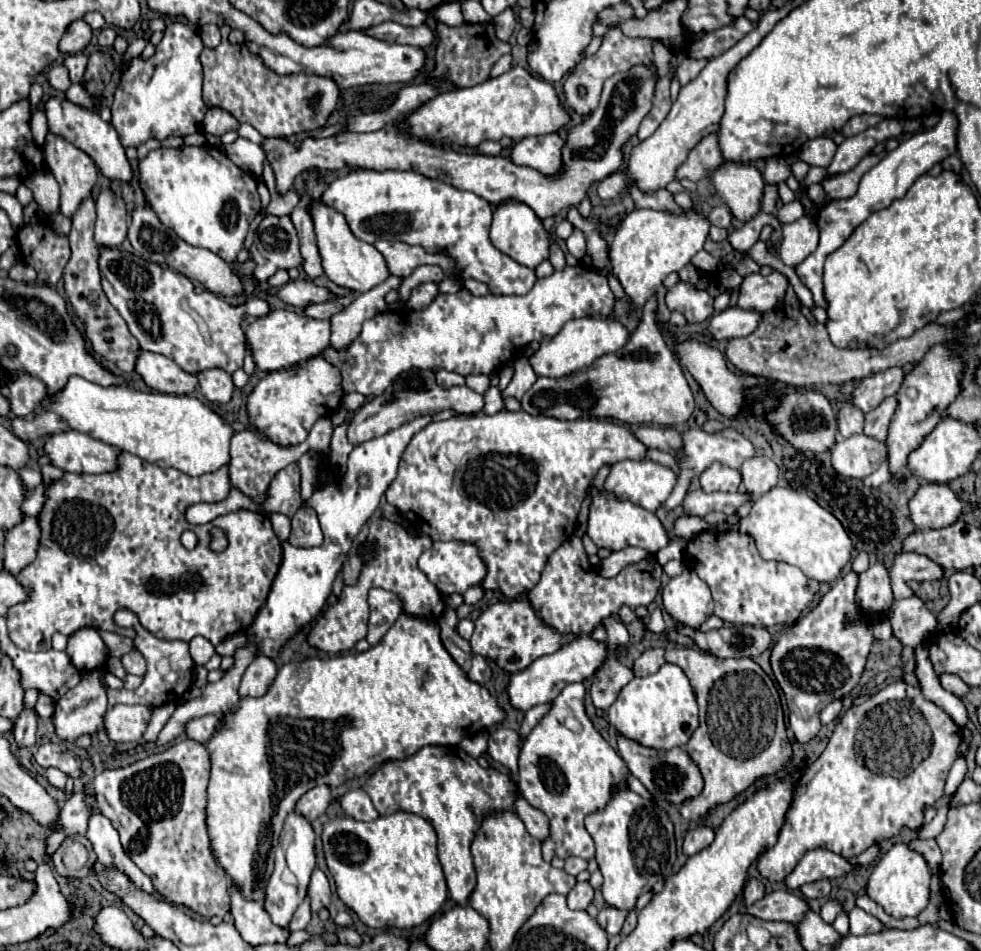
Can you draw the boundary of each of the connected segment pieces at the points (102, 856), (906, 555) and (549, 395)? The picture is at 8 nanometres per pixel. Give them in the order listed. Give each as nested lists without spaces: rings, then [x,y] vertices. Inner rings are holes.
[[[86,790],[86,806],[90,808],[90,824],[88,824],[88,832],[86,838],[92,842],[94,852],[98,856],[98,860],[102,864],[112,864],[116,868],[120,868],[122,872],[128,872],[128,876],[132,876],[134,884],[140,884],[140,888],[144,888],[144,892],[156,892],[152,880],[140,872],[140,868],[128,858],[128,854],[124,852],[118,832],[112,826],[112,822],[98,810],[96,806],[96,798],[90,790]]]
[[[902,552],[902,554],[894,556],[888,574],[890,574],[894,598],[904,598],[908,582],[938,580],[944,574],[944,570],[936,562],[928,560],[926,556],[920,556],[914,552]]]
[[[656,294],[644,304],[640,326],[624,348],[600,356],[590,368],[578,370],[570,376],[538,378],[538,382],[522,396],[522,410],[558,420],[614,418],[626,424],[684,424],[696,408],[694,396],[678,360],[656,326],[654,312],[657,312]]]

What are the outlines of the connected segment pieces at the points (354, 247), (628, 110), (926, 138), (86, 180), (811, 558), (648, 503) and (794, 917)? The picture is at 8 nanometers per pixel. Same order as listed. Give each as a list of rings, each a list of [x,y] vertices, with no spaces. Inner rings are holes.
[[[318,198],[308,204],[308,214],[312,216],[312,222],[314,222],[314,234],[322,256],[324,272],[336,286],[348,288],[352,292],[368,292],[370,288],[382,284],[388,278],[384,256],[380,256],[380,252],[376,252],[372,244],[358,240],[338,210],[326,206]]]
[[[638,64],[626,72],[616,72],[612,78],[604,82],[602,102],[592,112],[592,116],[580,124],[568,128],[568,140],[564,146],[564,172],[558,176],[542,176],[534,168],[524,168],[512,164],[510,158],[502,156],[484,156],[484,154],[460,154],[440,144],[432,144],[426,140],[406,138],[400,136],[392,128],[382,128],[378,132],[368,134],[338,134],[334,138],[306,138],[302,140],[300,150],[292,146],[292,142],[282,138],[266,138],[264,150],[272,168],[276,172],[276,188],[286,192],[292,188],[294,178],[306,168],[320,168],[320,170],[340,170],[344,166],[350,168],[372,168],[372,170],[414,170],[424,176],[444,176],[456,188],[470,190],[480,198],[488,200],[492,206],[500,206],[504,202],[518,200],[534,210],[534,214],[544,220],[556,216],[562,208],[572,204],[580,204],[588,192],[588,186],[596,180],[604,180],[622,162],[620,148],[624,142],[638,132],[640,122],[652,110],[652,98],[658,84],[658,70],[656,64]],[[282,150],[278,156],[276,152]]]
[[[944,112],[940,122],[934,128],[914,134],[912,138],[904,140],[896,150],[886,152],[886,156],[872,170],[868,170],[862,176],[858,192],[852,198],[834,200],[832,204],[820,208],[818,218],[816,218],[818,228],[820,228],[820,244],[802,264],[796,266],[796,274],[814,294],[816,306],[828,308],[828,302],[824,296],[824,262],[826,262],[826,258],[832,252],[836,252],[872,212],[888,208],[894,200],[900,200],[906,194],[906,190],[912,186],[916,176],[926,174],[934,164],[942,162],[946,156],[950,156],[954,152],[956,152],[956,116],[952,116],[952,112]]]
[[[52,132],[46,134],[44,154],[46,154],[46,164],[48,164],[50,172],[54,174],[54,178],[60,184],[60,212],[64,216],[72,216],[96,184],[96,164],[92,162],[92,158],[86,152],[72,146],[64,136],[58,136]]]
[[[772,488],[762,494],[750,514],[740,520],[740,532],[754,538],[756,548],[764,560],[782,560],[798,566],[808,578],[818,582],[832,582],[840,570],[850,561],[852,542],[842,524],[822,506],[818,506],[808,494],[800,494],[792,488]]]
[[[644,458],[644,460],[622,460],[612,464],[612,470],[604,482],[604,488],[614,492],[618,500],[630,500],[646,508],[648,512],[656,512],[664,504],[664,500],[672,494],[676,482],[678,482],[678,476],[672,468]]]
[[[776,890],[772,894],[766,894],[762,900],[750,904],[750,906],[744,906],[744,912],[750,914],[750,916],[756,916],[760,920],[776,920],[776,922],[798,922],[802,920],[804,912],[808,910],[808,904],[788,892],[788,890]]]

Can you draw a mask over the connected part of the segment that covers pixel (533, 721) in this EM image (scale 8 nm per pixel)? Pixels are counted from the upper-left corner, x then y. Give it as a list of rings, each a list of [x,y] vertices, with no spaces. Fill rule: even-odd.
[[[540,704],[540,706],[536,706],[536,708],[530,708],[530,710],[524,714],[524,720],[522,720],[520,728],[518,728],[520,740],[524,740],[524,738],[528,736],[528,732],[540,722],[540,718],[544,716],[544,712],[548,712],[548,708],[550,708],[550,704]]]

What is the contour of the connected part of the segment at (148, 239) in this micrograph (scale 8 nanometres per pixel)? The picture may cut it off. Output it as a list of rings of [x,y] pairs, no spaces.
[[[140,206],[132,212],[132,224],[128,228],[128,240],[134,248],[134,254],[142,256],[148,262],[156,262],[156,264],[168,264],[172,270],[188,276],[190,280],[198,280],[202,282],[210,292],[216,294],[224,294],[224,296],[234,296],[234,294],[242,294],[242,282],[240,278],[230,270],[230,264],[220,260],[220,256],[216,256],[214,252],[208,252],[204,248],[196,248],[186,244],[176,232],[172,232],[170,228],[166,228],[158,214],[150,208],[150,206]]]

